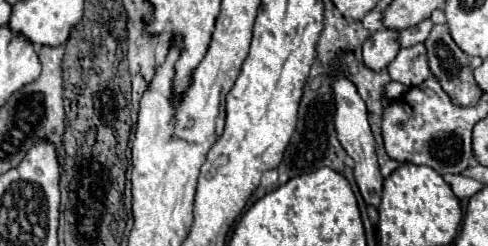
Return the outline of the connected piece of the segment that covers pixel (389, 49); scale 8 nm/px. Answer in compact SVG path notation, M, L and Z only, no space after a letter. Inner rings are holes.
M379 30L371 34L363 44L363 60L373 70L385 68L399 52L399 32L397 30Z

